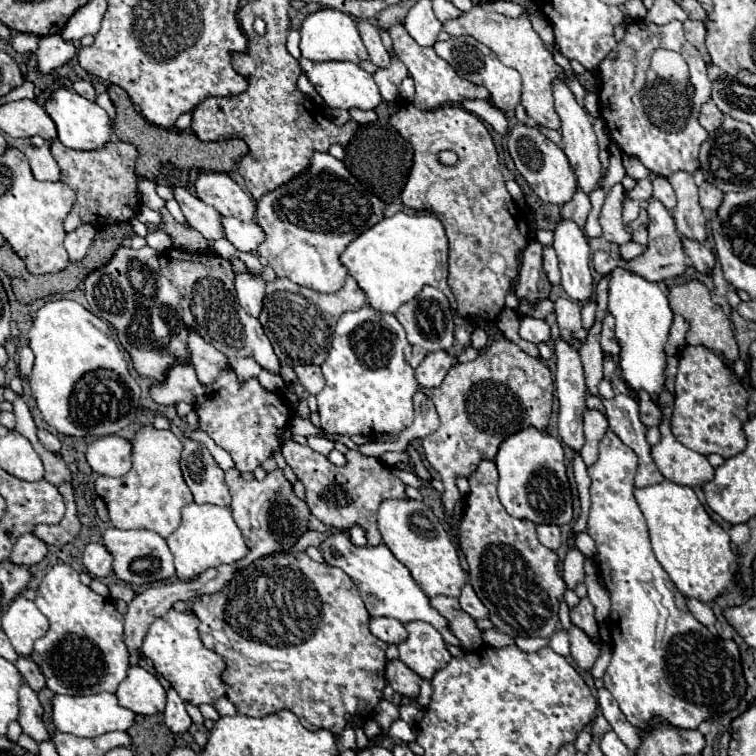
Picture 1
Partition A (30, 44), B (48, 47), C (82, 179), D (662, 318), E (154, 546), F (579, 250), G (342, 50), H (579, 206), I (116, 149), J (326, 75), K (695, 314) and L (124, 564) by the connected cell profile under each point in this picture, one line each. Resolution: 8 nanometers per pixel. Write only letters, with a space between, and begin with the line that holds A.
A
B
C I
D
E L
F
G
H
J
K

